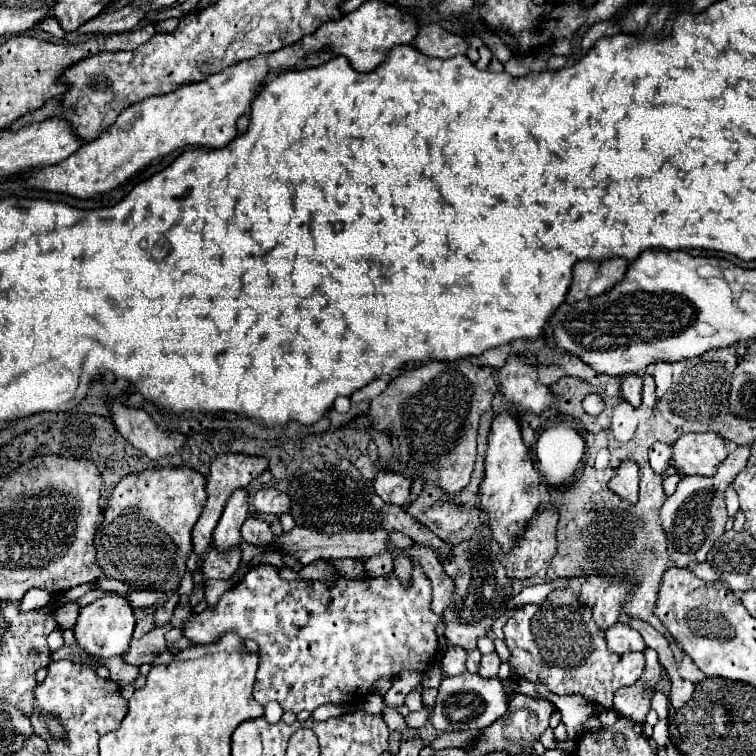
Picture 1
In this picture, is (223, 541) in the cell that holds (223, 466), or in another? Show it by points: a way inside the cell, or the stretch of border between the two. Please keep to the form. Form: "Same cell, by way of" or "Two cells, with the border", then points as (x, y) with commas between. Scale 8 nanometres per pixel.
Two cells, with the border (212, 547), (213, 532), (224, 512), (227, 498), (230, 498), (230, 495), (236, 489), (247, 488)

